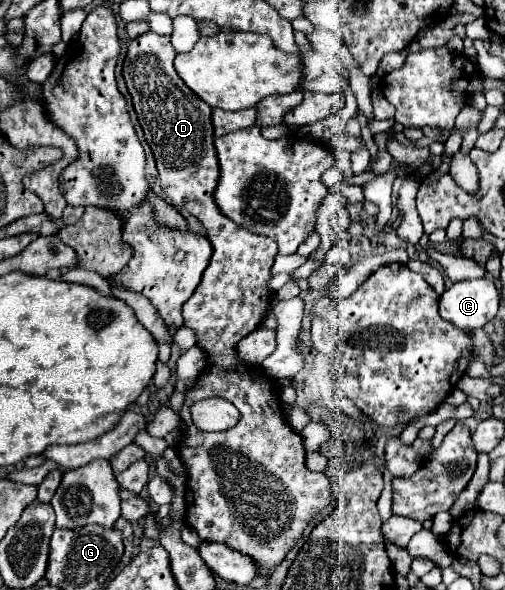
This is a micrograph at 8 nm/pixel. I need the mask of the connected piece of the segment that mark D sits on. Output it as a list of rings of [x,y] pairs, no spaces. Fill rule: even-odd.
[[[145,32],[143,36],[135,38],[129,44],[127,60],[123,64],[123,78],[127,82],[127,88],[133,96],[133,108],[139,116],[139,124],[143,128],[145,140],[151,146],[161,188],[171,200],[173,206],[185,208],[189,214],[193,214],[207,230],[207,238],[213,246],[213,256],[203,272],[203,280],[197,286],[191,300],[183,306],[183,318],[185,326],[193,328],[197,332],[197,346],[201,346],[207,352],[209,368],[207,374],[201,376],[197,386],[187,394],[185,404],[181,406],[181,418],[187,424],[189,434],[181,438],[179,442],[179,454],[189,470],[189,482],[185,492],[187,502],[187,526],[191,526],[201,540],[207,542],[223,542],[239,552],[245,552],[253,556],[253,560],[261,566],[263,574],[271,574],[275,566],[285,558],[285,554],[297,544],[303,530],[309,526],[309,522],[331,502],[331,484],[325,474],[309,472],[305,468],[305,448],[301,442],[301,436],[297,432],[291,432],[291,428],[281,418],[279,408],[279,386],[275,380],[253,380],[251,368],[237,368],[239,362],[235,358],[235,344],[249,332],[257,330],[263,318],[269,310],[269,298],[271,292],[265,288],[265,282],[271,276],[271,264],[277,256],[277,244],[269,240],[269,236],[261,236],[255,232],[249,232],[241,228],[239,224],[233,224],[223,212],[217,208],[217,202],[213,200],[213,192],[217,188],[217,176],[221,176],[221,168],[217,164],[217,150],[215,150],[215,136],[213,136],[213,122],[211,114],[213,110],[189,92],[185,84],[181,84],[181,78],[177,76],[173,68],[175,50],[169,42],[169,36],[159,36],[155,32]],[[203,398],[225,398],[231,404],[237,406],[241,412],[241,420],[235,428],[227,432],[203,432],[195,428],[191,422],[189,408],[203,400]]]

